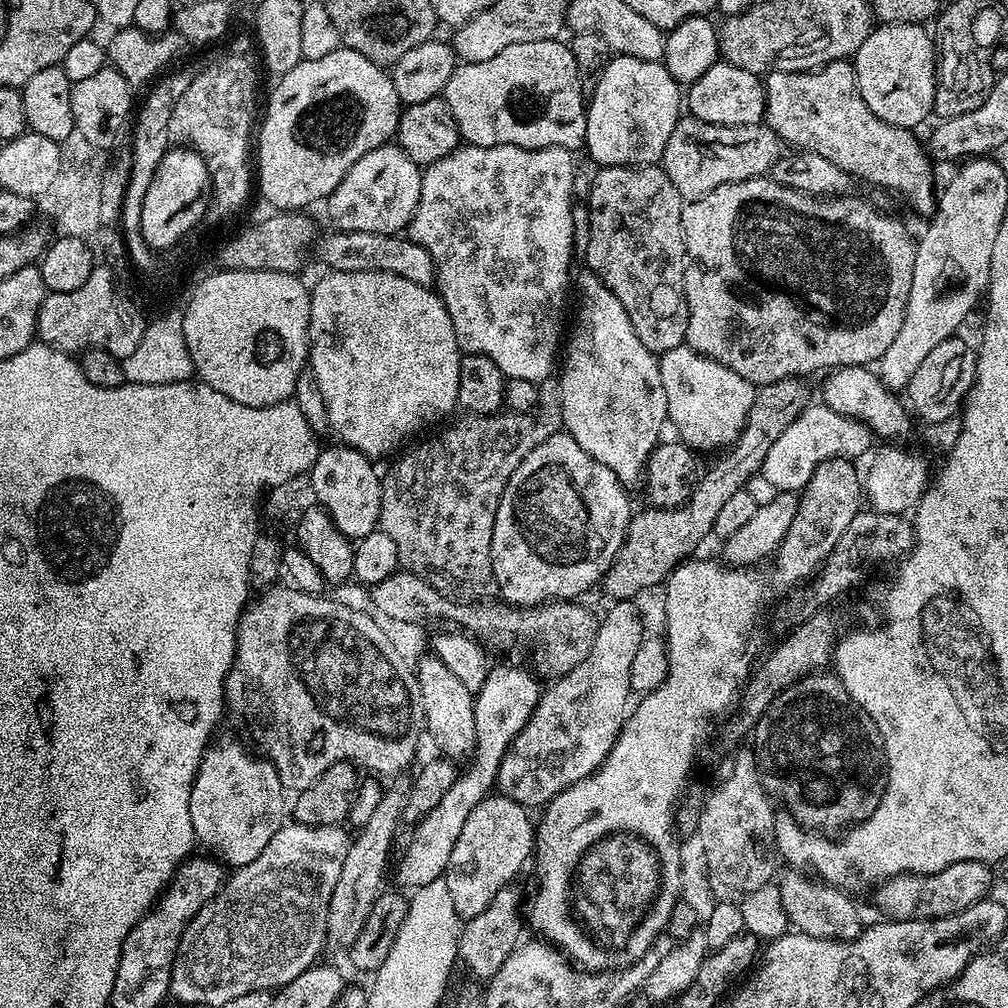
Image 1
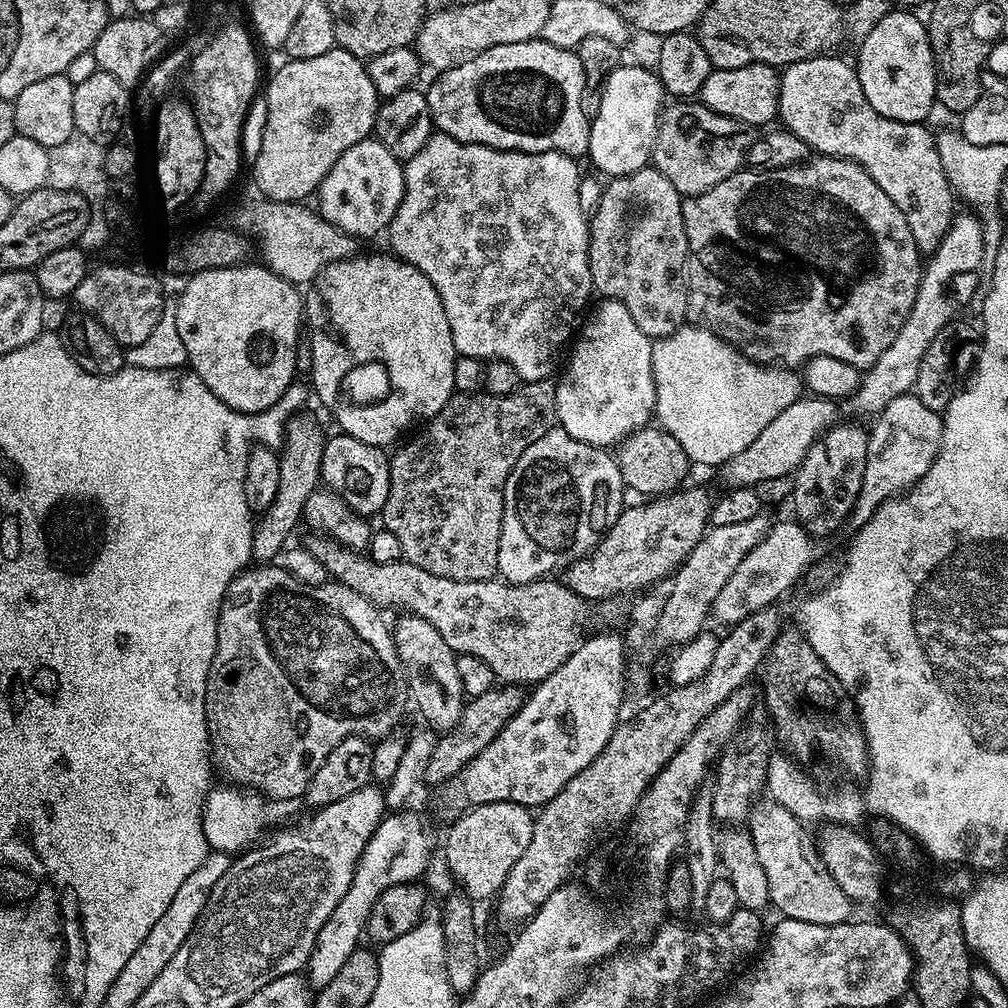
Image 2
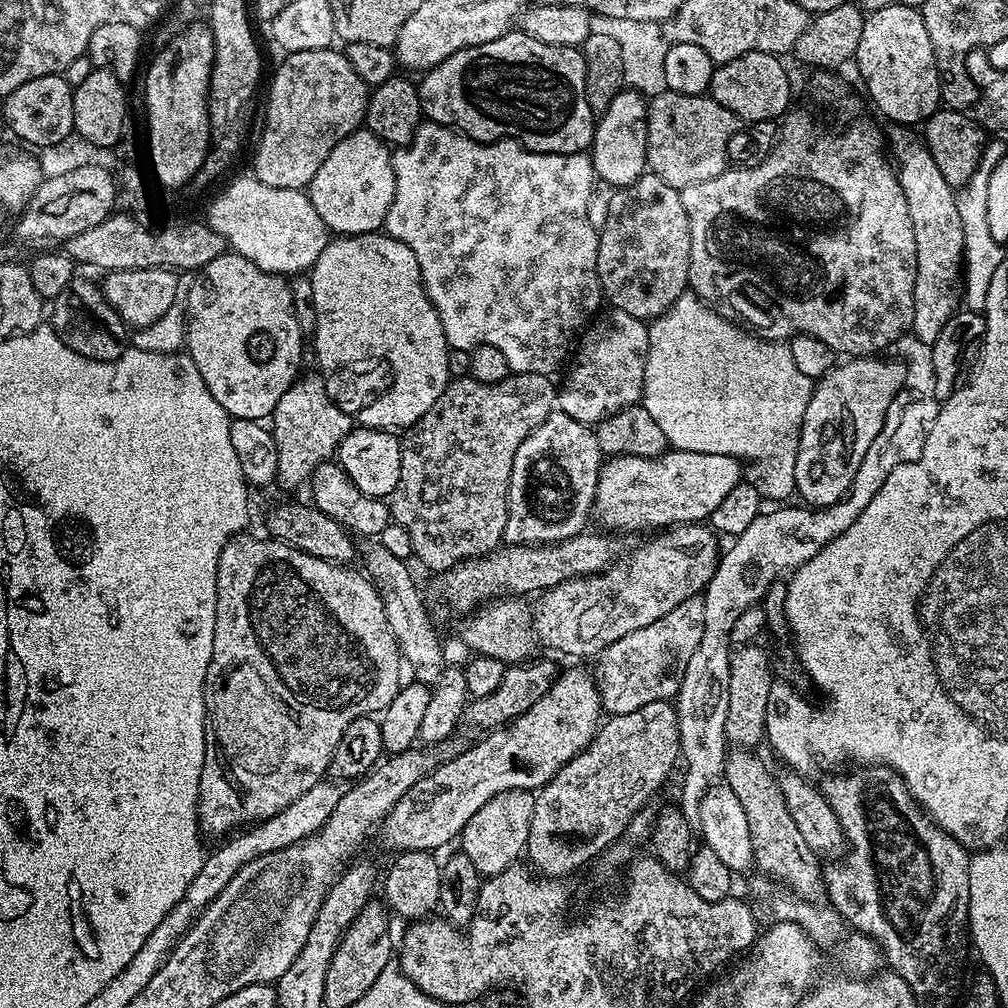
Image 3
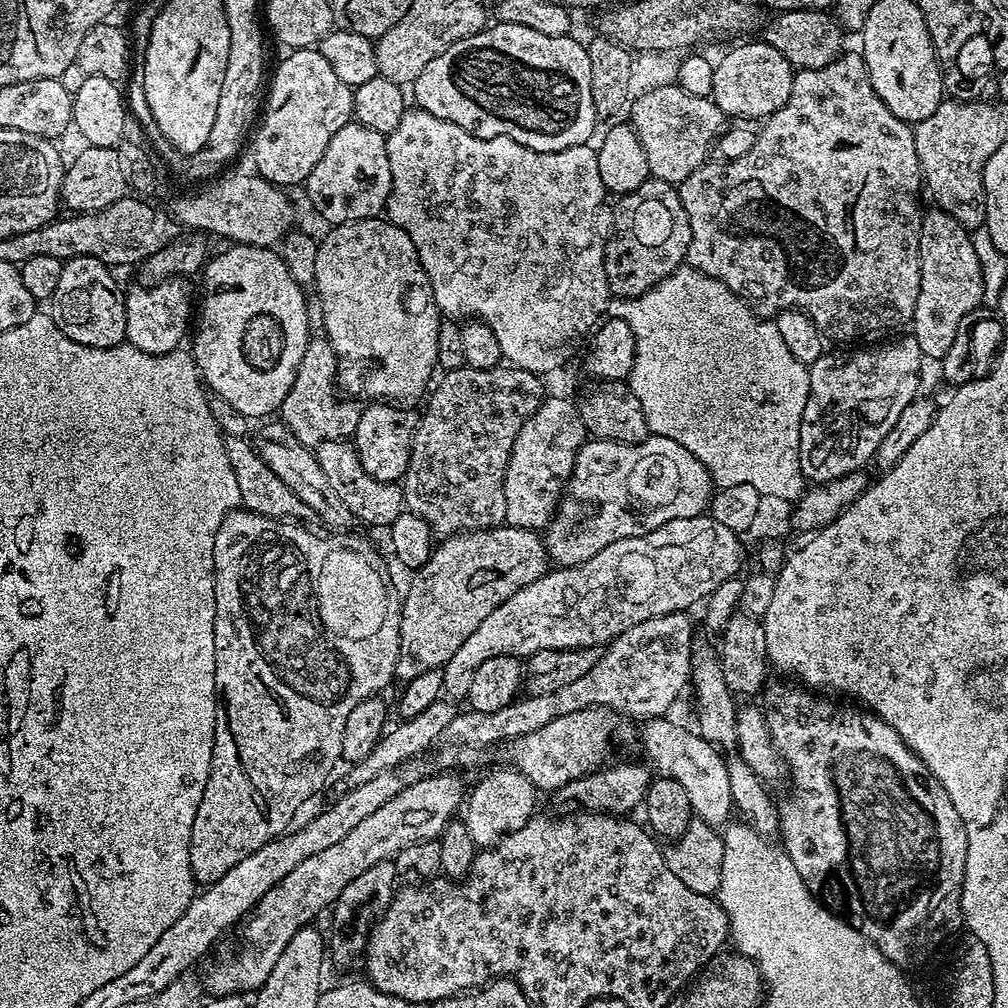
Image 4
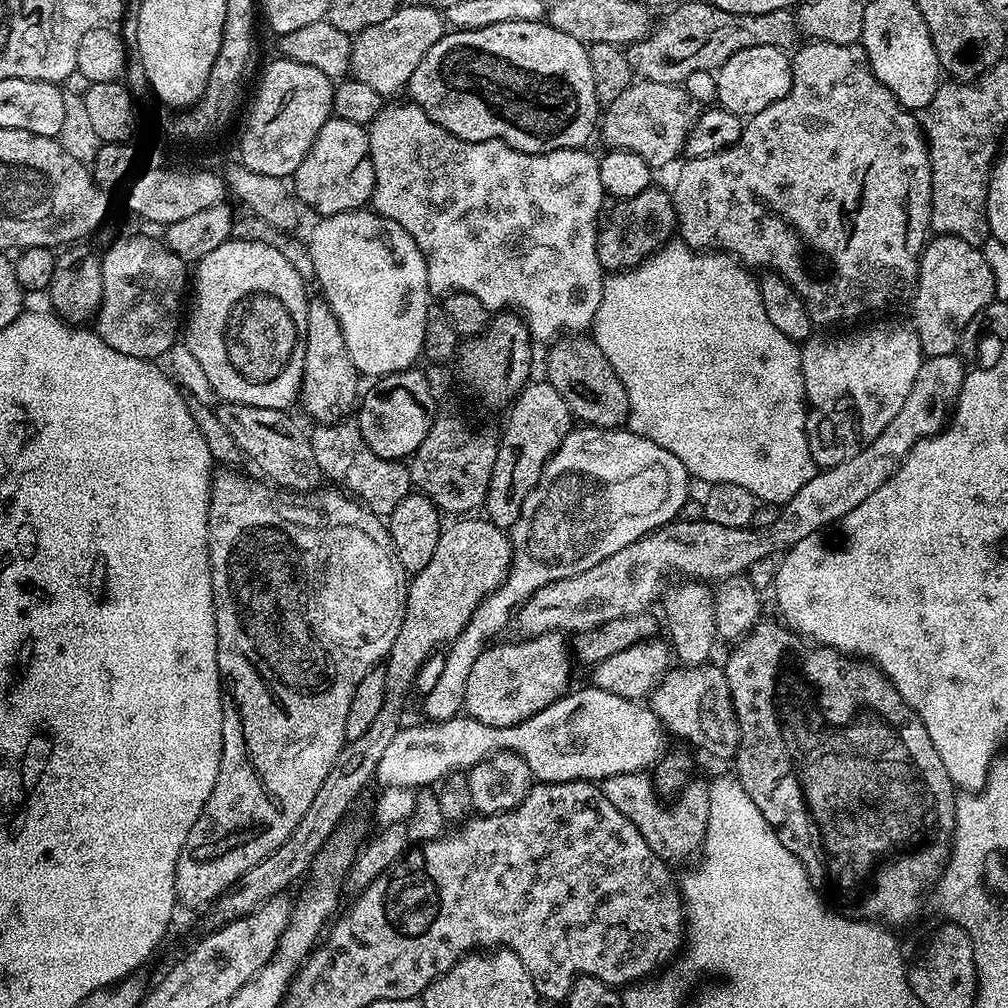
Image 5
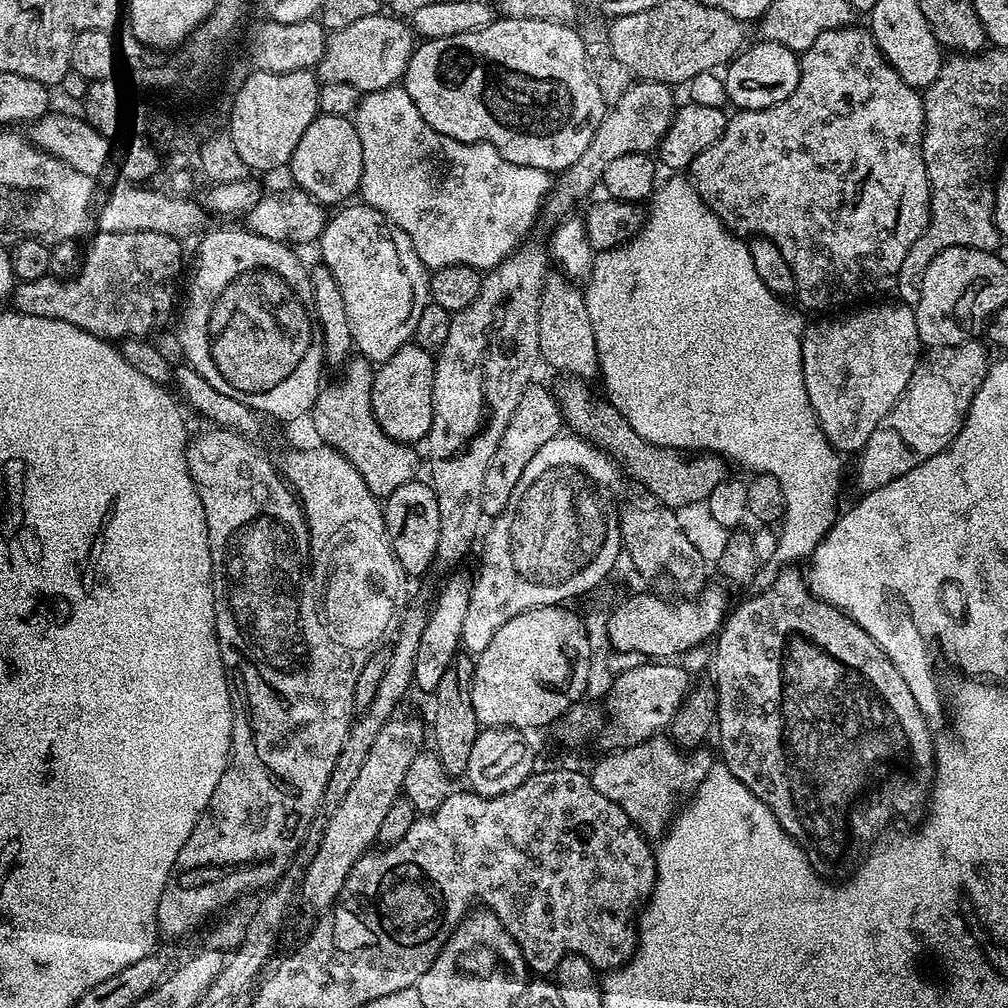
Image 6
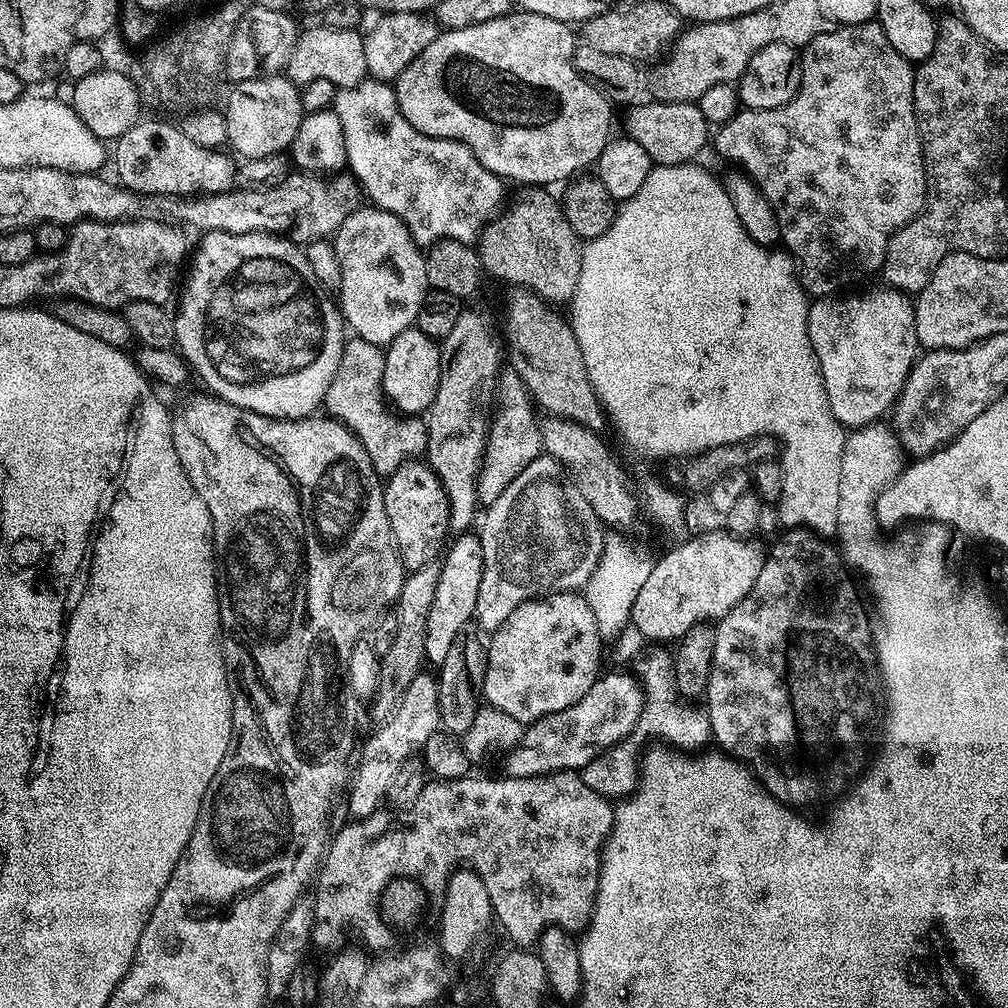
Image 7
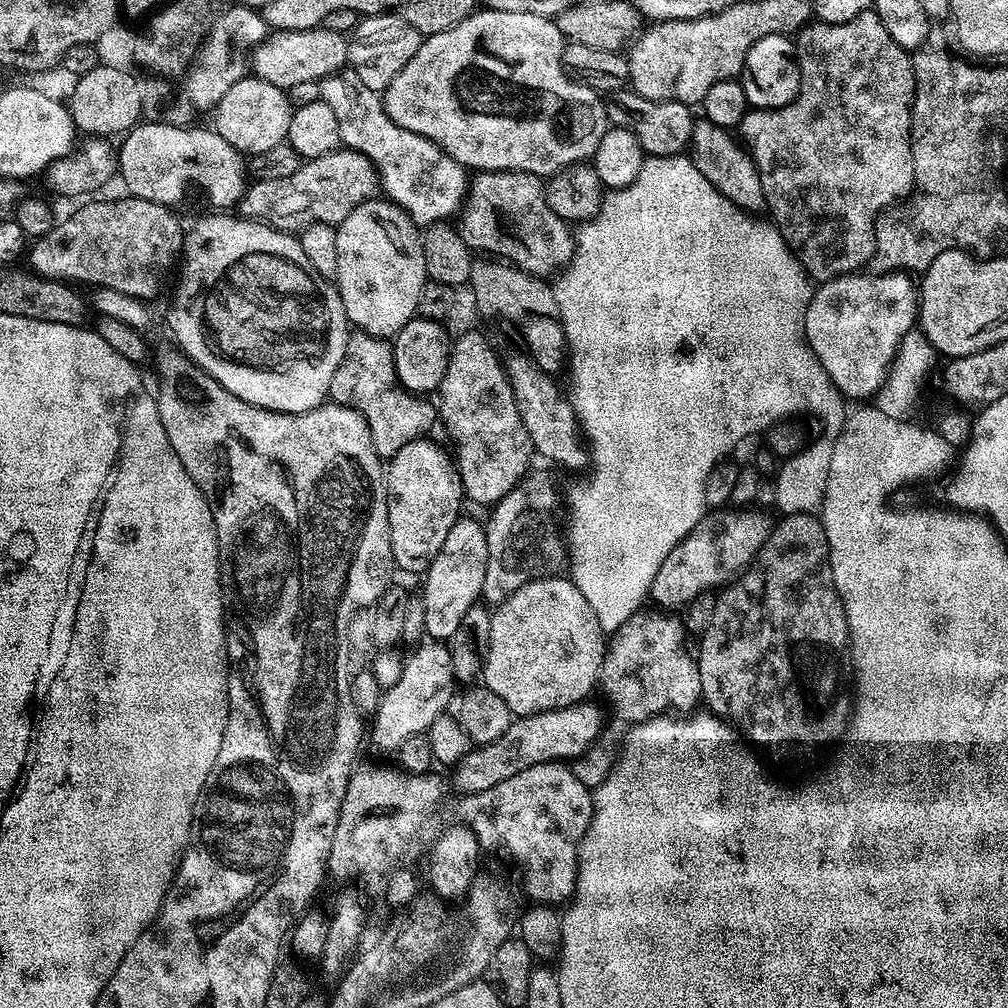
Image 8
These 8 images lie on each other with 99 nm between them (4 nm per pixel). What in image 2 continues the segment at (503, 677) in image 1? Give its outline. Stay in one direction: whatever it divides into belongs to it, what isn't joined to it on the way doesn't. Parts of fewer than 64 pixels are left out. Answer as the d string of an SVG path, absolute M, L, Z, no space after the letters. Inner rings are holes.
M396 810L384 816L358 858L350 886L346 890L346 894L342 894L342 902L338 902L338 906L334 906L334 914L330 914L330 918L326 918L325 924L322 925L322 930L318 930L314 950L306 965L306 979L313 989L324 988L334 979L334 974L338 974L338 970L342 970L342 966L346 966L350 954L354 954L356 949L361 947L364 928L368 925L370 918L370 910L374 910L374 902L378 902L378 898L382 898L382 890L390 890L390 886L395 884L419 881L420 875L427 870L428 863L432 860L432 851L435 848L437 851L438 848L438 836L436 840L436 832L426 817L408 811Z

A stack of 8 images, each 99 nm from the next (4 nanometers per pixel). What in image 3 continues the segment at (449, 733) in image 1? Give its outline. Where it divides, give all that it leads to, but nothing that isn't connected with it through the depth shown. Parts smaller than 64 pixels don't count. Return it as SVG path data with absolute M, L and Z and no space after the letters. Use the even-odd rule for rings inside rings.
M360 538L355 541L355 551L359 559L364 559L363 567L367 575L380 592L382 606L386 610L386 620L390 622L390 630L396 639L396 647L400 650L403 663L412 667L417 681L429 686L435 685L445 670L444 648L440 638L424 609L424 600L416 589L416 580L412 577L409 565L405 561L394 558L386 546L378 538Z

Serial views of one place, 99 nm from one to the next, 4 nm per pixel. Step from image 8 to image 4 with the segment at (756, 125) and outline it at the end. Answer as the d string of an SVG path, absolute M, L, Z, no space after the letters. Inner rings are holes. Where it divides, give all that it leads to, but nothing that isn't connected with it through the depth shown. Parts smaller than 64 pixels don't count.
M845 51L837 56L834 62L830 62L826 66L801 68L793 75L790 98L786 98L786 106L782 106L782 110L778 110L761 123L758 142L754 142L754 146L750 149L750 154L742 154L742 158L715 162L716 164L706 162L701 168L694 170L694 174L690 174L690 178L686 178L678 186L678 191L682 198L682 206L686 206L686 218L690 218L690 246L688 247L687 263L691 267L697 268L702 274L706 274L710 278L725 284L734 294L738 294L747 304L752 305L757 313L763 314L765 317L775 317L776 313L781 312L783 308L799 308L801 312L806 313L818 325L825 337L832 339L833 336L836 340L852 340L855 336L862 335L863 332L880 332L883 328L896 328L899 324L907 325L911 321L914 314L914 306L918 306L918 290L920 289L920 231L922 230L925 213L925 209L923 207L920 208L922 173L920 171L920 163L918 162L918 150L914 142L913 125L907 124L905 120L898 118L894 114L890 114L890 106L886 106L886 102L882 102L882 98L878 98L878 94L870 82L870 74L866 70L866 62L863 55L856 53L855 56L854 53L847 52Z

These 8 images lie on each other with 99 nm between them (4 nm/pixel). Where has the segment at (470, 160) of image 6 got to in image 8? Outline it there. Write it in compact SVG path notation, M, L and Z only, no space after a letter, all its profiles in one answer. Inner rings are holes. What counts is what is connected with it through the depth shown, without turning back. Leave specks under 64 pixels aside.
M355 74L344 75L325 76L319 81L320 99L326 102L326 106L330 106L330 110L334 110L341 145L354 152L360 152L370 161L376 168L378 184L383 195L393 204L397 204L402 211L407 212L416 225L439 224L452 218L448 216L455 217L463 209L470 192L469 169L456 161L448 151L441 148L439 144L435 144L433 140L414 134L400 126L398 122L394 122L394 118L390 118L390 114L384 108L383 95L366 86L362 78L358 78Z

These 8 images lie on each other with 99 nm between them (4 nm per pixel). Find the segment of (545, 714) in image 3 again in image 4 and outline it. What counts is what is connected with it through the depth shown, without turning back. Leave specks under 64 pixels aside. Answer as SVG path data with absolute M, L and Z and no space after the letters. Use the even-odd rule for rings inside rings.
M441 771L441 776L424 776L421 780L405 783L404 789L386 806L378 806L374 814L362 818L342 842L329 846L318 854L310 854L306 862L298 862L282 882L278 882L252 909L247 917L248 929L244 932L244 952L232 952L216 960L204 972L203 991L212 996L234 996L252 994L259 989L274 970L278 954L286 950L286 942L298 934L298 930L309 927L320 911L331 909L339 900L342 890L362 870L370 870L383 860L392 860L406 846L419 840L436 840L442 830L461 811L466 800L466 784L451 771Z

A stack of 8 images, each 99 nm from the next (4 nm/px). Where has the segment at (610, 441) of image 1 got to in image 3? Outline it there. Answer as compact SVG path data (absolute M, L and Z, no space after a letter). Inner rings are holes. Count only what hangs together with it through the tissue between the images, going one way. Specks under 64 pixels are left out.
M606 312L597 315L585 327L567 365L569 368L564 376L564 385L561 383L558 388L559 411L589 426L599 424L607 416L614 416L632 404L640 404L644 394L648 324L625 312Z

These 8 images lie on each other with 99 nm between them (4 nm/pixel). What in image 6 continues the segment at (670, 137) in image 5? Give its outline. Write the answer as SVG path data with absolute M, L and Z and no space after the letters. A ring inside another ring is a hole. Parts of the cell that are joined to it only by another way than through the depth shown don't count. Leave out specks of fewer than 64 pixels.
M633 82L626 94L622 94L622 98L618 98L618 102L605 111L598 130L594 130L594 138L590 138L590 146L586 146L584 153L578 157L578 162L555 177L546 201L547 207L572 208L579 200L587 201L592 187L595 184L597 187L603 181L606 166L610 166L614 158L622 158L622 154L635 152L648 154L659 149L660 141L672 124L672 92L673 89L666 84Z

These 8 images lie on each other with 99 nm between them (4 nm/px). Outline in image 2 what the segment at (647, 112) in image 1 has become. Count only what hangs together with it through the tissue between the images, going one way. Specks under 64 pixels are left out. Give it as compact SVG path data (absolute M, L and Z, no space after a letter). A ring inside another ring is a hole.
M621 63L619 68L612 71L610 78L606 78L600 91L598 114L590 120L587 159L592 159L593 166L605 172L608 178L634 174L639 168L649 167L656 127L665 104L664 87L651 67Z

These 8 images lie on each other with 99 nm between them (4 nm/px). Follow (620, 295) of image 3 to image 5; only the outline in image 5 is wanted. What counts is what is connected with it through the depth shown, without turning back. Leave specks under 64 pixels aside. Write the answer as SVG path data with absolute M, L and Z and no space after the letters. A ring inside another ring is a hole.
M659 186L642 190L642 194L619 201L615 207L612 213L607 213L596 238L598 262L608 274L637 268L643 260L669 243L678 228L671 195L665 189L663 192Z

